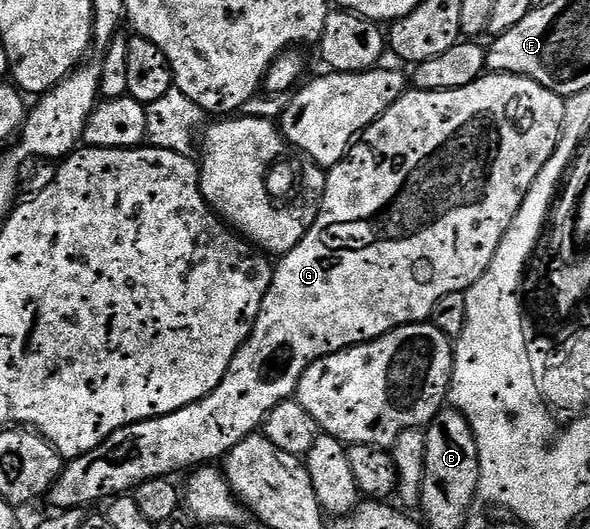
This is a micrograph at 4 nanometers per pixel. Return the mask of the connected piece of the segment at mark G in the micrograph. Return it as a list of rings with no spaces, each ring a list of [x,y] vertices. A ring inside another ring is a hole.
[[[488,72],[476,82],[466,84],[466,88],[453,90],[405,89],[403,96],[381,118],[372,122],[358,135],[349,146],[344,159],[327,171],[328,179],[318,216],[302,241],[275,263],[272,283],[260,305],[258,320],[250,336],[242,344],[242,348],[238,348],[234,360],[230,360],[230,368],[222,384],[218,384],[218,388],[214,388],[214,392],[210,392],[202,400],[194,404],[186,404],[186,408],[178,408],[178,412],[170,412],[166,416],[158,416],[118,428],[118,432],[102,440],[98,448],[71,459],[49,490],[48,500],[56,506],[54,508],[59,511],[81,507],[91,508],[90,506],[95,502],[103,503],[105,500],[127,495],[151,478],[176,476],[179,470],[188,472],[193,468],[219,463],[235,446],[242,444],[242,440],[246,440],[263,427],[266,416],[270,408],[274,408],[274,404],[282,404],[287,398],[295,395],[298,384],[310,364],[339,350],[348,350],[352,346],[362,345],[363,342],[373,342],[375,338],[381,338],[383,334],[399,326],[427,322],[434,312],[434,304],[438,304],[442,296],[464,294],[468,291],[486,272],[486,268],[490,268],[494,260],[494,252],[498,252],[498,244],[502,244],[502,236],[506,236],[514,216],[518,216],[518,208],[522,208],[522,200],[526,192],[530,192],[538,172],[546,168],[546,160],[554,156],[560,143],[560,134],[564,130],[564,104],[565,99],[561,95],[550,92],[550,88],[542,88],[542,84],[517,74]]]

